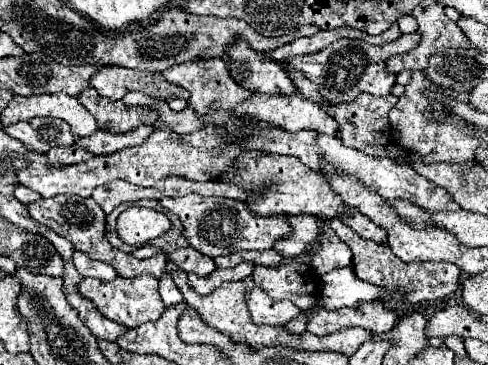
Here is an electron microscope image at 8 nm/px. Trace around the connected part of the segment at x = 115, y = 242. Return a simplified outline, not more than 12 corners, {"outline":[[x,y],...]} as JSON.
{"outline":[[131,203],[115,207],[107,215],[107,239],[109,243],[125,253],[133,253],[131,245],[125,245],[117,239],[115,219]]}

